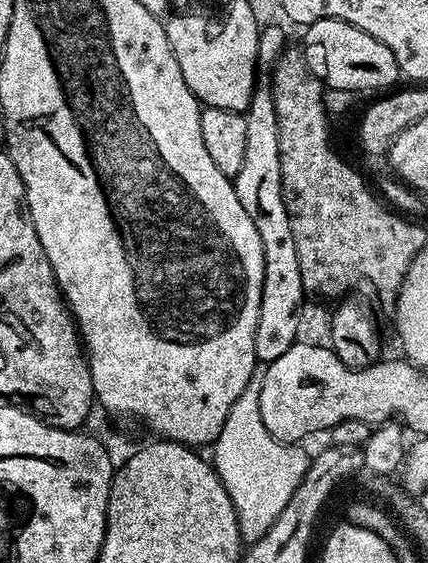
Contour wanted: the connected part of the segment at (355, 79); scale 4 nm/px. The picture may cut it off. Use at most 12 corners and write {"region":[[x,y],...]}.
{"region":[[341,19],[307,24],[306,65],[325,88],[376,91],[394,53]]}

